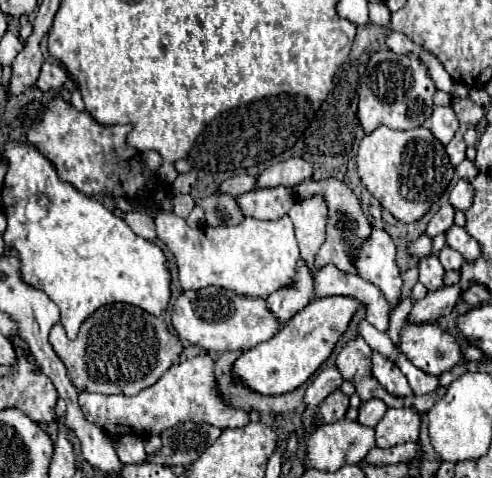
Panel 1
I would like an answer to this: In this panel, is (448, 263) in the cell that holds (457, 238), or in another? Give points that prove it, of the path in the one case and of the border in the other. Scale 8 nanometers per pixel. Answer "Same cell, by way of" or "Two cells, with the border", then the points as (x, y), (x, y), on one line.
Two cells, with the border (446, 245), (451, 246), (454, 250), (460, 252), (460, 254), (462, 254), (463, 256), (463, 259)

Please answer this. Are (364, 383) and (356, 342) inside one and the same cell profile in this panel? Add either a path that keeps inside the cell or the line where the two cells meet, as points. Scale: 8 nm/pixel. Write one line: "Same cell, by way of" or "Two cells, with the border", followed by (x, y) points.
Same cell, by way of (358, 363)

